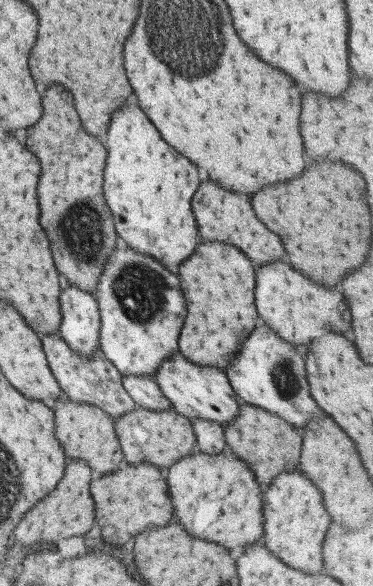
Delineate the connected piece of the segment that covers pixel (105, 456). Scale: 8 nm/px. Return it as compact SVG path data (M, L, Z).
M65 394L55 401L53 411L56 414L55 435L66 456L82 458L92 468L91 478L100 478L104 474L119 470L118 464L123 458L123 450L115 433L115 421L112 416L97 406L74 402Z

